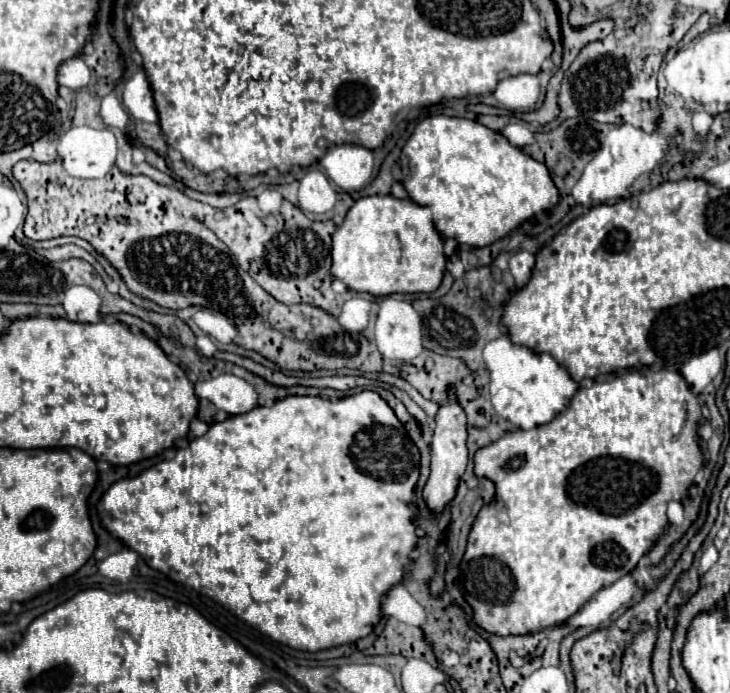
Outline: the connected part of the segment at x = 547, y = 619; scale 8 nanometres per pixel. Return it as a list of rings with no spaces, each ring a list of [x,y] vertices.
[[[659,369],[659,371],[627,371],[621,377],[615,377],[611,381],[593,383],[591,387],[581,387],[575,397],[571,399],[569,407],[559,413],[551,423],[523,431],[517,429],[499,441],[481,447],[475,453],[475,473],[481,477],[487,477],[495,481],[497,485],[497,501],[485,505],[477,521],[469,533],[467,551],[461,561],[461,591],[463,597],[473,607],[473,619],[479,627],[487,629],[493,635],[507,637],[507,635],[529,635],[539,633],[541,629],[561,625],[569,617],[573,617],[585,603],[591,601],[591,597],[601,591],[603,587],[615,583],[623,575],[631,573],[639,559],[649,553],[653,543],[669,529],[669,521],[665,517],[665,509],[669,501],[683,501],[689,495],[689,487],[695,481],[697,471],[703,469],[705,457],[701,449],[701,437],[699,437],[699,423],[703,419],[703,403],[701,397],[687,385],[683,375],[679,371]]]

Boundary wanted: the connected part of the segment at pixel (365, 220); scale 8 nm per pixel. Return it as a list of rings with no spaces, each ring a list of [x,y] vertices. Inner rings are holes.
[[[371,195],[359,199],[349,209],[343,225],[339,225],[333,233],[331,257],[331,275],[335,279],[345,281],[351,291],[371,293],[377,297],[391,293],[433,293],[441,285],[447,265],[443,237],[431,219],[431,209],[427,205],[417,205],[411,199],[397,199],[393,195]]]

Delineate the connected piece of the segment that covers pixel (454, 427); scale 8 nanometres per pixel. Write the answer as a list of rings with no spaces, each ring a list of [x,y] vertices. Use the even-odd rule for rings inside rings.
[[[449,385],[447,401],[439,407],[435,421],[437,421],[437,427],[435,427],[435,433],[433,433],[433,439],[431,439],[431,475],[429,475],[427,485],[423,489],[423,497],[427,501],[427,507],[431,511],[439,513],[455,497],[459,477],[463,475],[463,471],[467,467],[467,445],[465,445],[465,441],[467,441],[467,419],[465,419],[463,407],[457,401],[453,385]]]

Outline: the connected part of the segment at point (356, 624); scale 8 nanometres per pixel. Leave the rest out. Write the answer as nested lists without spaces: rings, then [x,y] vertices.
[[[361,391],[337,401],[321,397],[287,397],[271,407],[257,407],[245,415],[229,417],[223,423],[213,423],[207,435],[193,439],[189,447],[179,449],[173,459],[153,465],[137,477],[113,483],[97,509],[101,523],[129,549],[137,551],[149,563],[149,567],[165,573],[177,583],[193,587],[201,595],[211,597],[223,607],[231,609],[247,625],[269,635],[273,641],[301,651],[323,651],[367,637],[383,617],[381,599],[389,593],[389,589],[403,581],[405,567],[411,563],[411,553],[419,541],[415,533],[417,527],[413,523],[417,507],[411,501],[419,475],[419,459],[421,455],[417,445],[409,441],[409,435],[405,433],[405,427],[393,409],[375,391]]]

